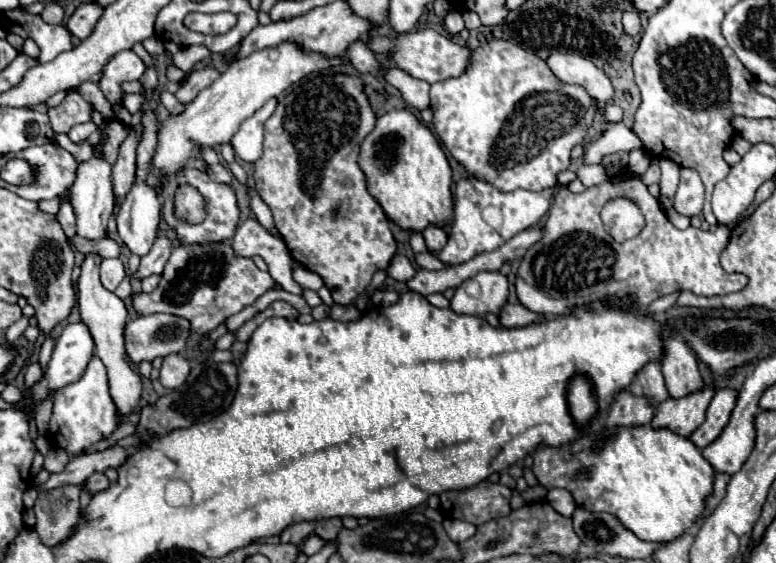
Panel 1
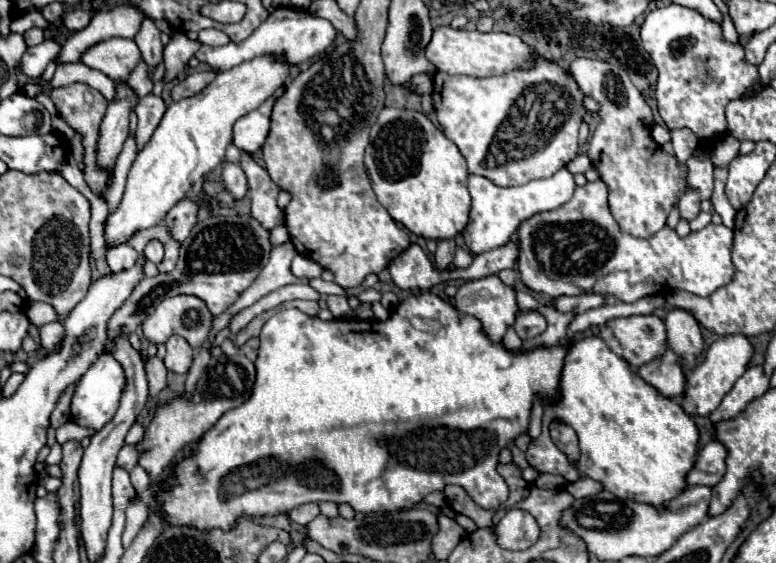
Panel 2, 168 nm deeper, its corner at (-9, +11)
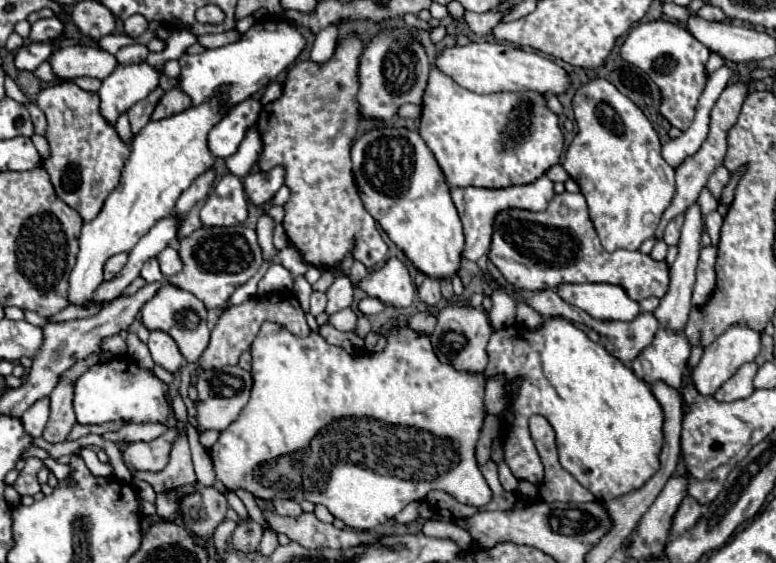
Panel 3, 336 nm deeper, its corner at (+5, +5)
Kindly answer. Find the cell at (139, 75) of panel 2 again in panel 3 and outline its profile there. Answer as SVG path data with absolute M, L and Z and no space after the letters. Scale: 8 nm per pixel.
M134 43L134 45L128 45L128 47L122 47L118 53L116 53L116 59L118 63L142 63L148 55L148 49L146 45L140 45L140 43Z

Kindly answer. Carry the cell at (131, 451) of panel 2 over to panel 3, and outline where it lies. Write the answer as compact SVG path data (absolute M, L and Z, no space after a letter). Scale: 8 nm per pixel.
M168 429L164 435L148 443L132 443L122 451L124 465L134 471L162 471L168 463L170 445L176 437L174 429Z

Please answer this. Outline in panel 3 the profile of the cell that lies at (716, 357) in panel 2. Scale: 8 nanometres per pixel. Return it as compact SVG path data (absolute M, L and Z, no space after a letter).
M742 325L730 327L712 345L704 349L698 365L692 369L692 383L696 391L700 395L712 395L722 383L726 383L726 379L730 379L730 375L734 375L734 371L738 371L738 367L742 367L742 363L752 361L758 355L758 351L760 351L760 333Z

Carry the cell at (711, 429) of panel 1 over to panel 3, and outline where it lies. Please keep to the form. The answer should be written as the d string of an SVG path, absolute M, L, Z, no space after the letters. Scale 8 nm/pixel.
M744 363L734 377L730 377L716 393L714 393L714 399L716 401L738 401L738 399L746 399L754 393L754 387L752 387L752 381L754 381L754 375L758 371L758 365L756 363Z

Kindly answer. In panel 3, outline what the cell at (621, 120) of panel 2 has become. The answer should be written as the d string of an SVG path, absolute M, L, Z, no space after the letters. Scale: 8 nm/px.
M598 77L580 85L574 93L572 107L578 123L578 133L566 151L564 169L580 185L580 191L588 201L590 219L596 227L602 247L606 251L636 251L648 237L654 235L666 207L670 207L670 199L674 199L674 169L662 159L658 135L646 115L610 81Z

